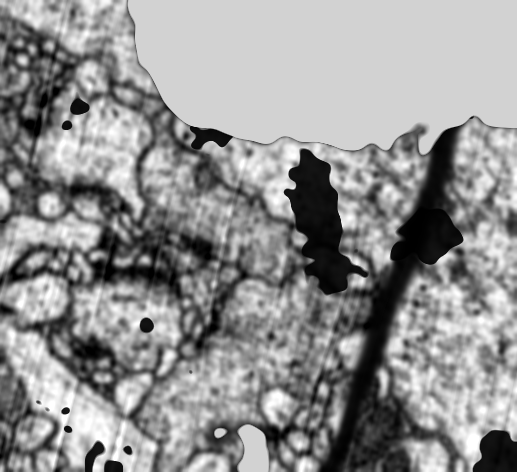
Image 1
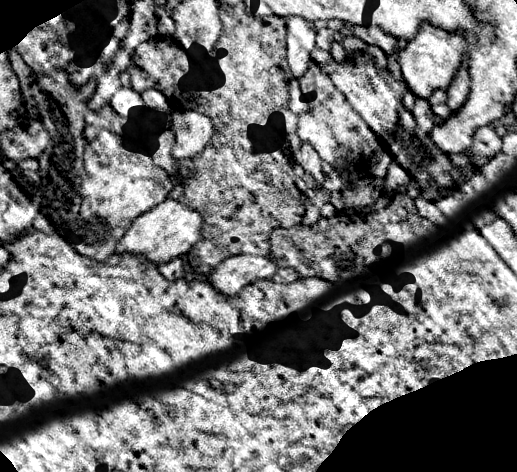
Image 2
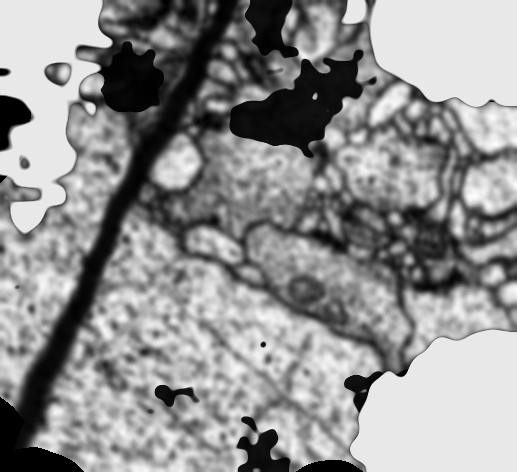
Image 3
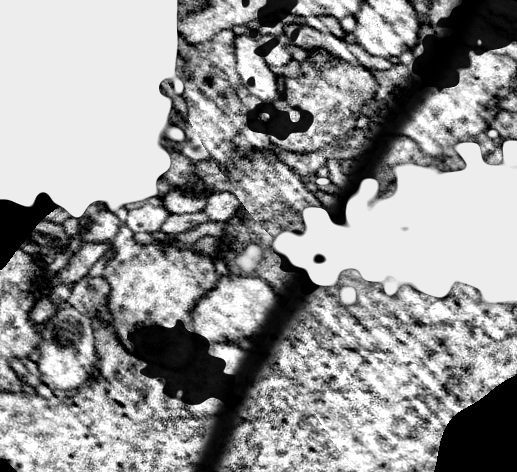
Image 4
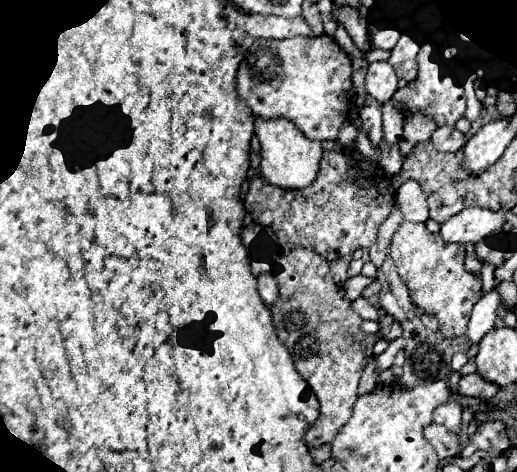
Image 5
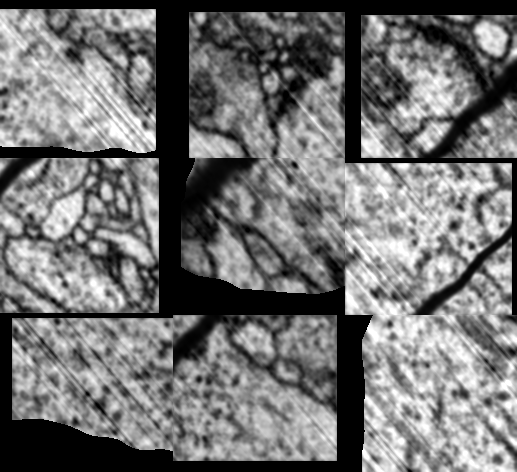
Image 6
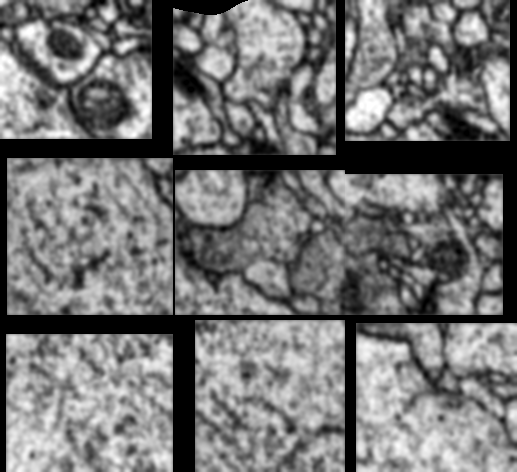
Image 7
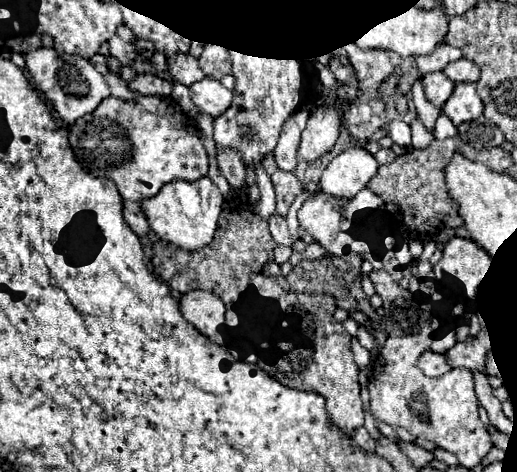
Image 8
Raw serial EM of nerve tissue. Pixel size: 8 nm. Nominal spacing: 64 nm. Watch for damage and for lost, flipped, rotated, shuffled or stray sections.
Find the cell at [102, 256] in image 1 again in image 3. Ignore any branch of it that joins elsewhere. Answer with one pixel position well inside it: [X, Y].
[457, 224]

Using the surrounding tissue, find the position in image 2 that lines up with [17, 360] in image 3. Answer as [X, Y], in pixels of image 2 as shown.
[71, 433]

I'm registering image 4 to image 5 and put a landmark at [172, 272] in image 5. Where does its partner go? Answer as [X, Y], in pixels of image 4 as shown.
[269, 381]

